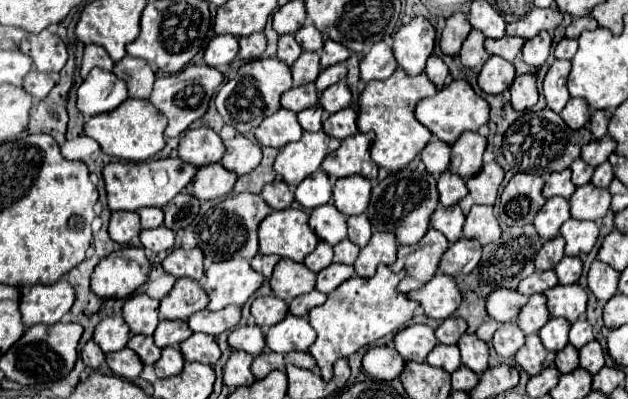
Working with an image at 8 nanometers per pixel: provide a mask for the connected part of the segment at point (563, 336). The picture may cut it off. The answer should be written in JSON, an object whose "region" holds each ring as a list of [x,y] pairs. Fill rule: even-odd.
{"region":[[[549,318],[549,322],[539,330],[539,338],[543,346],[551,352],[559,352],[567,344],[569,334],[569,322],[561,318]]]}

